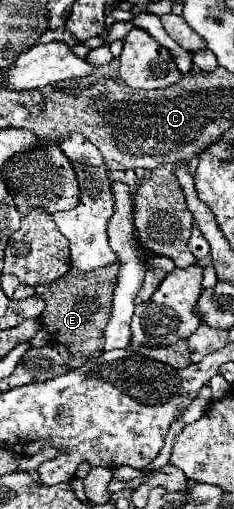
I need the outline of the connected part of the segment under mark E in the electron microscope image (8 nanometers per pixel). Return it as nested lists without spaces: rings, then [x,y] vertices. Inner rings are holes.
[[[119,261],[101,269],[93,269],[89,273],[81,273],[77,269],[69,269],[65,277],[53,281],[53,285],[39,285],[37,297],[43,297],[45,311],[41,313],[41,323],[47,327],[53,341],[61,341],[67,345],[71,353],[69,369],[81,367],[85,361],[99,357],[103,353],[103,331],[109,323],[113,309],[113,289],[117,283]]]

